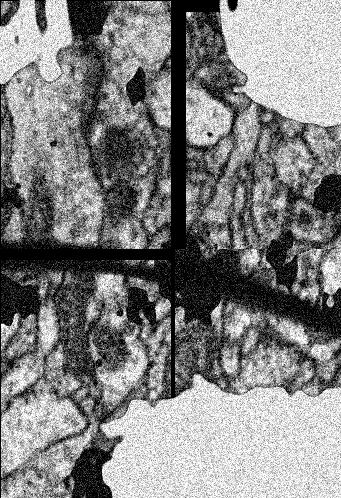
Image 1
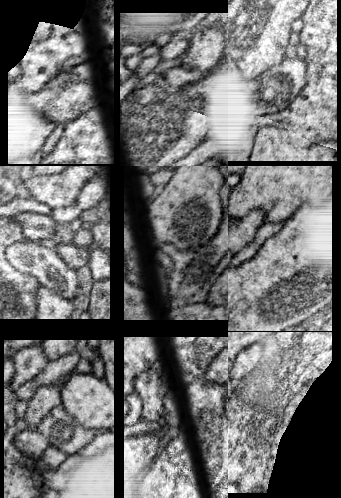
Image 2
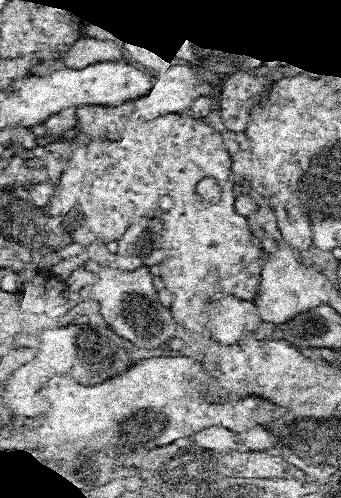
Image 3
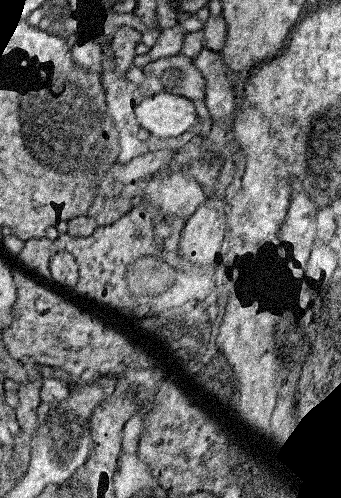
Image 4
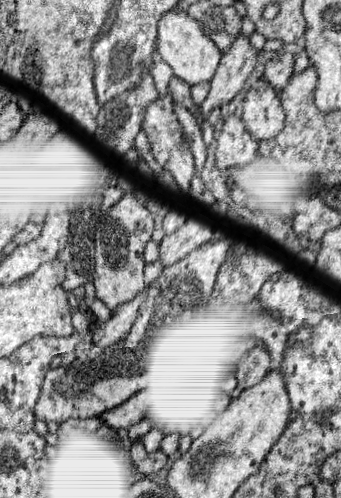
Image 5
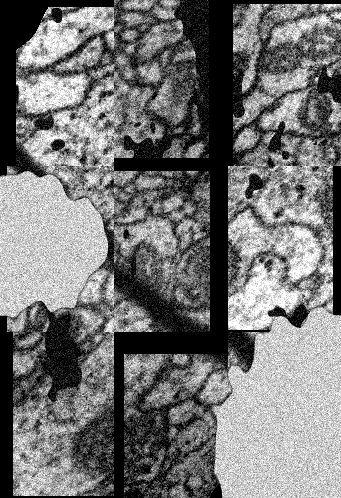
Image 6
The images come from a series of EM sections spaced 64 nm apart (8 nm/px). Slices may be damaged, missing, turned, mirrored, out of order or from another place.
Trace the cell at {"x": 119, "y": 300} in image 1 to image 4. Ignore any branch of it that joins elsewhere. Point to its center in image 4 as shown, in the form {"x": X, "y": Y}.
{"x": 204, "y": 233}

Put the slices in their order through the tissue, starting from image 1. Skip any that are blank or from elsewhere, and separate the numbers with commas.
1, 5, 2, 3, 6, 4

